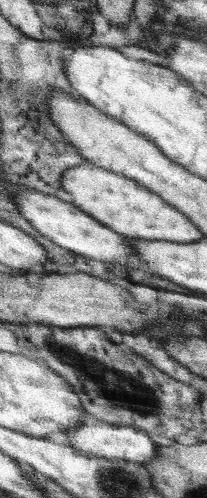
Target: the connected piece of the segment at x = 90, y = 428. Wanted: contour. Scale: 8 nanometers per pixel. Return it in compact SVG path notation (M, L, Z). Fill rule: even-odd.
M82 423L78 427L65 434L69 439L69 445L78 450L82 450L84 454L92 454L102 456L104 458L120 458L131 462L150 462L158 453L159 444L154 443L148 433L134 429L134 427L126 427L126 425L92 425L92 423Z

